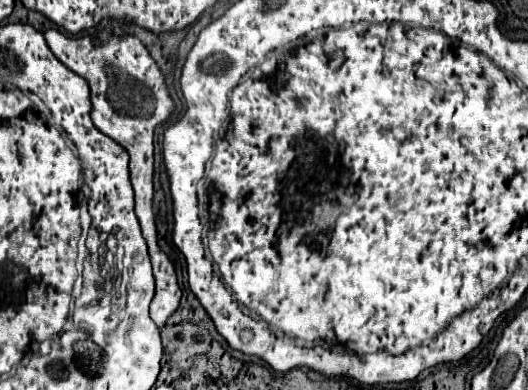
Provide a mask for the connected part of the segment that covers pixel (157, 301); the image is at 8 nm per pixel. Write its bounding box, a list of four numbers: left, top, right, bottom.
[44,26,182,328]

